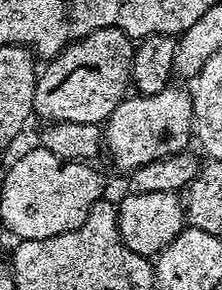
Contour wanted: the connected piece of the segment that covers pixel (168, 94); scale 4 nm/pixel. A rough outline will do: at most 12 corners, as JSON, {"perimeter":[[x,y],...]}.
{"perimeter":[[128,95],[106,145],[125,171],[174,157],[194,137],[194,97]]}

